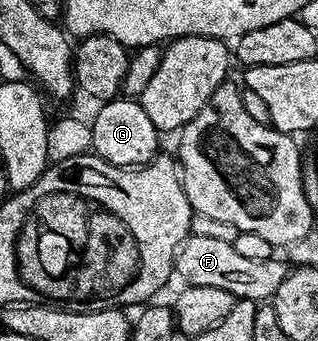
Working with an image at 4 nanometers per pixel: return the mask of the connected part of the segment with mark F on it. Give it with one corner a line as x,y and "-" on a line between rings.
189,235
176,253
174,272
177,277
181,276
184,279
185,285
218,286
218,290
226,290
241,300
268,302
289,274
289,265
284,265
279,258
246,258
243,254
238,254
238,250
234,250
231,239
196,235

